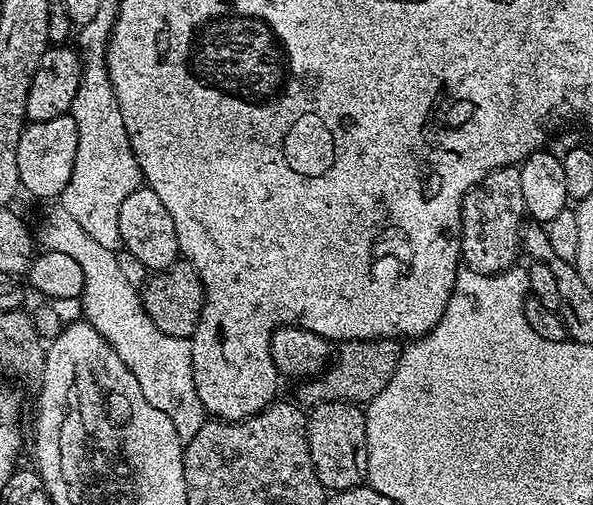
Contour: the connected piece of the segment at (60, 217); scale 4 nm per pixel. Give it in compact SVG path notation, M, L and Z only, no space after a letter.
M60 204L51 205L54 206L43 215L38 229L36 225L37 244L43 250L64 251L64 255L72 255L72 259L76 259L82 272L81 316L92 327L96 327L96 331L100 331L116 355L120 355L124 367L128 367L128 371L140 379L144 399L172 419L172 427L176 427L176 435L180 435L182 442L190 441L208 419L206 409L200 403L200 395L196 395L190 338L164 335L164 331L160 331L152 319L148 319L139 290L124 276L117 252L96 243Z

